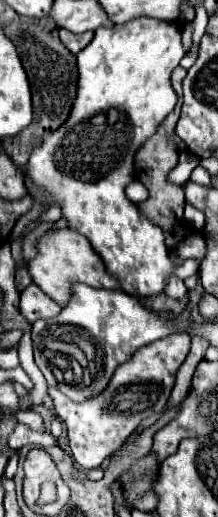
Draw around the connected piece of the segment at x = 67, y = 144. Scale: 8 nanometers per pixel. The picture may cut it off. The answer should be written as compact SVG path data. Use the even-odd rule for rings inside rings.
M140 16L124 24L114 24L112 28L98 28L94 40L78 52L78 96L68 124L62 124L56 132L52 132L52 136L44 136L42 146L34 148L28 160L28 174L32 182L44 192L54 194L54 200L60 200L68 226L90 240L96 254L104 260L106 272L120 280L120 288L126 294L142 298L162 294L170 276L184 280L198 272L196 260L188 260L184 264L172 262L164 244L164 232L148 222L136 204L124 196L126 184L132 182L132 158L136 150L156 132L158 124L176 106L176 92L172 90L170 74L184 54L186 50L180 26L172 20Z

